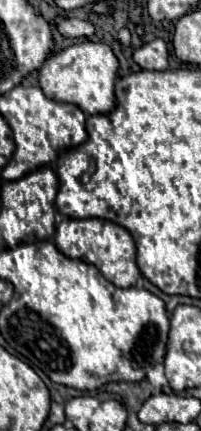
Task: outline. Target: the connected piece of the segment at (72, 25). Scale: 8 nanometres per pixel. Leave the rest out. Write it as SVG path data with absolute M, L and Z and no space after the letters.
M69 18L57 24L57 30L65 36L65 38L91 38L95 34L95 26L77 18Z

